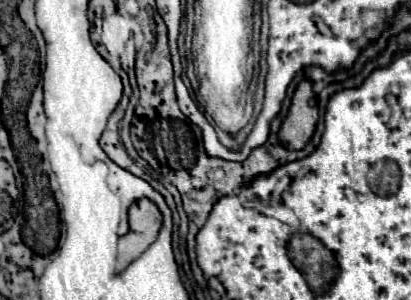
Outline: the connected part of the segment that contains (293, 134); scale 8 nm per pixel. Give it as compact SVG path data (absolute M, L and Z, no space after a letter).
M303 80L295 90L289 114L279 130L281 144L289 150L303 150L315 132L317 118L317 98L311 90L311 82Z

